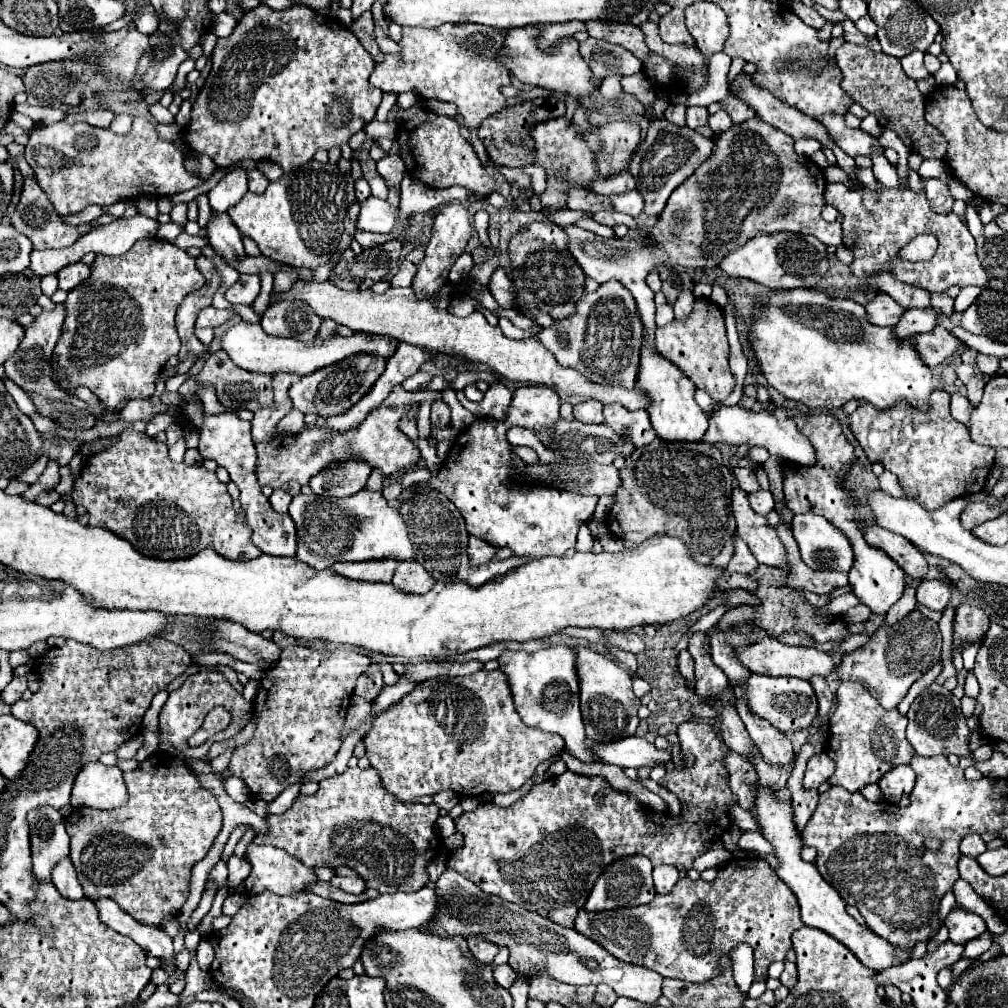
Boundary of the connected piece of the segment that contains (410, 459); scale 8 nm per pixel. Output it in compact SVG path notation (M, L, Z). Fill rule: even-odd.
M381 404L377 406L377 410L371 410L357 428L351 428L347 432L335 432L329 430L327 426L305 426L299 434L291 438L291 442L283 442L281 436L275 436L269 442L259 442L255 444L259 484L281 488L281 484L295 480L301 486L305 486L315 474L319 474L327 466L349 460L363 460L371 468L379 468L385 478L399 470L405 470L411 464L419 462L421 458L415 444L399 430L399 420L409 412L417 414L419 412L417 404L403 404L395 408Z

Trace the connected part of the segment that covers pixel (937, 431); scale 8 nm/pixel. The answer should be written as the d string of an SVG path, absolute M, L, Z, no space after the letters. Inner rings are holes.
M935 390L927 414L911 410L911 406L893 406L893 410L881 412L871 404L861 404L849 416L849 428L869 462L879 462L893 472L907 496L915 496L927 510L937 510L949 500L981 492L995 458L995 448L975 444L967 426L951 416L949 400L949 392Z

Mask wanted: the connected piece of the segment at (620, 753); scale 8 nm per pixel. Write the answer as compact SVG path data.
M639 736L625 738L621 742L611 742L605 746L593 744L593 750L597 750L601 762L621 768L641 768L641 766L653 768L659 764L667 764L671 760L671 748L661 750Z

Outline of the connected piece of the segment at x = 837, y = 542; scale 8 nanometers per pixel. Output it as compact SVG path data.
M797 514L793 518L793 524L791 524L791 530L793 530L793 536L799 544L799 550L801 550L801 558L803 562L813 568L813 570L837 570L837 572L849 572L853 562L855 562L855 556L853 556L853 548L851 548L851 542L849 538L837 530L829 520L825 520L823 516L817 516L817 514Z

